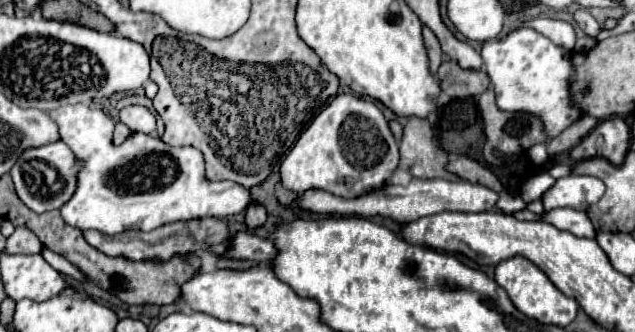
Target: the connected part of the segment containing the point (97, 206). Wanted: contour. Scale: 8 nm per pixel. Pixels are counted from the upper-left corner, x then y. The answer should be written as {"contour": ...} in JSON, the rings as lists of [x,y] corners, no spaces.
{"contour":[[[85,104],[61,106],[49,112],[53,120],[59,124],[61,140],[69,144],[77,158],[85,160],[85,168],[81,170],[77,192],[61,208],[61,216],[69,226],[79,230],[99,230],[103,234],[119,234],[125,230],[153,230],[161,224],[169,224],[175,220],[189,220],[189,218],[227,218],[239,212],[245,212],[257,200],[251,196],[249,188],[243,188],[235,182],[209,182],[205,180],[205,164],[201,152],[195,148],[173,148],[161,142],[157,136],[149,136],[143,132],[133,132],[121,146],[113,146],[109,138],[109,116],[103,110],[89,108]]]}

